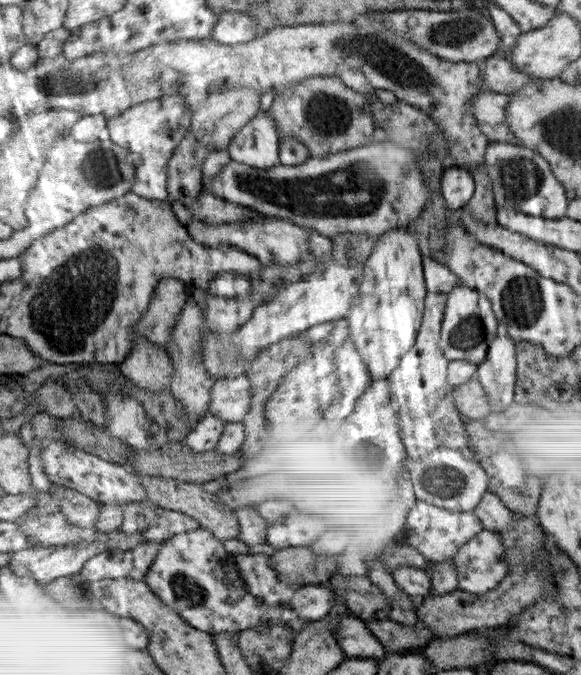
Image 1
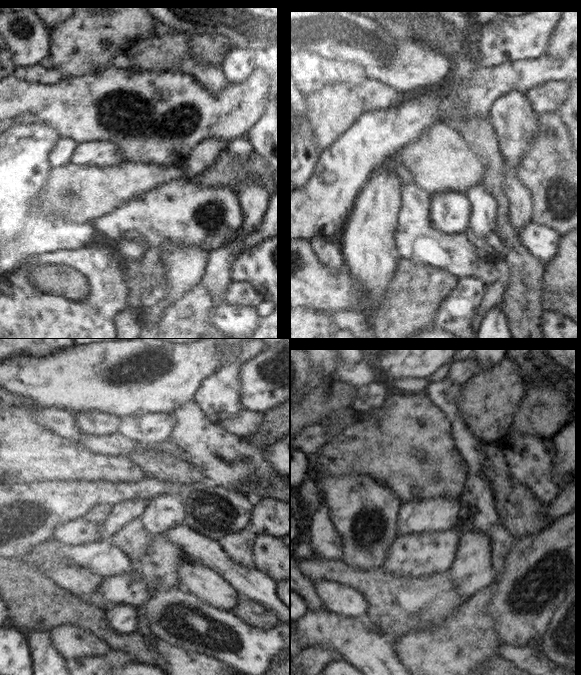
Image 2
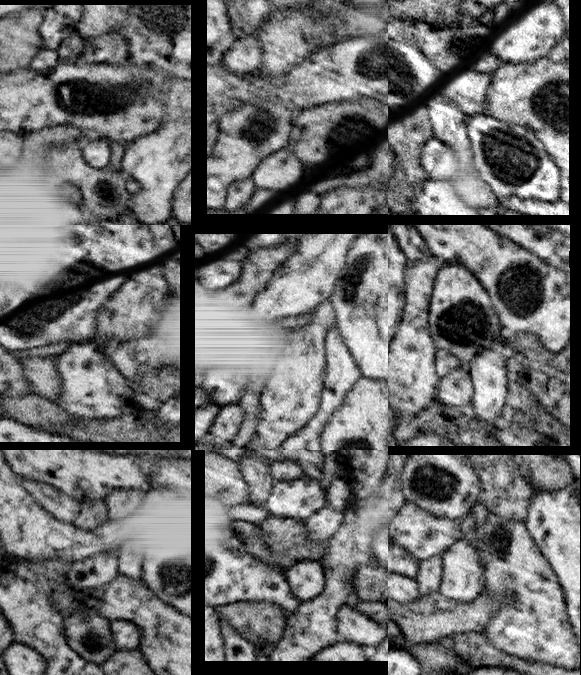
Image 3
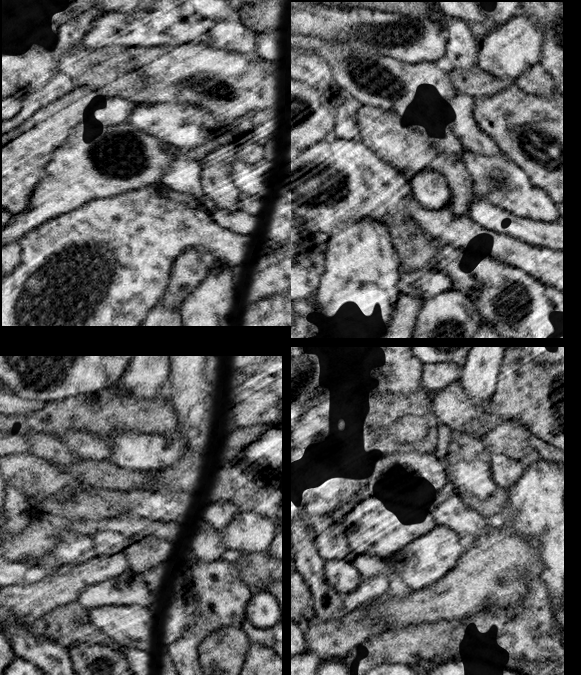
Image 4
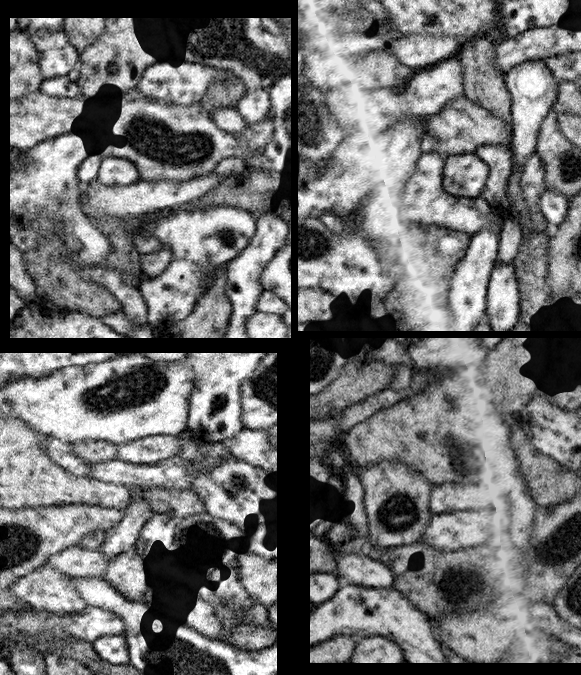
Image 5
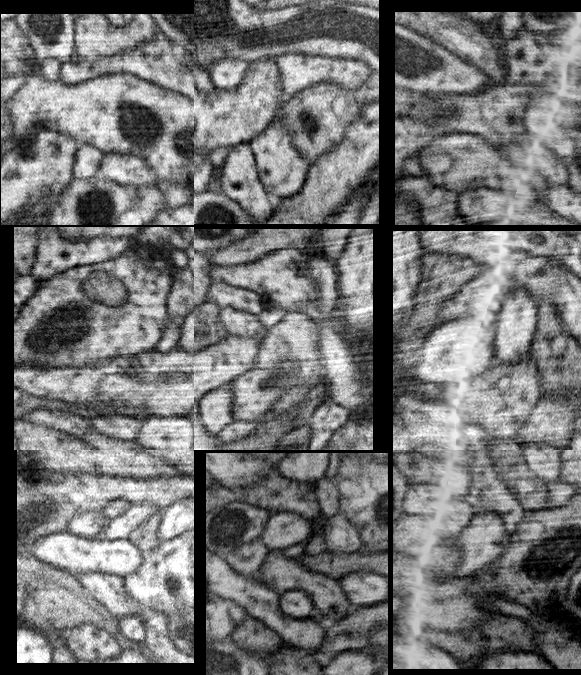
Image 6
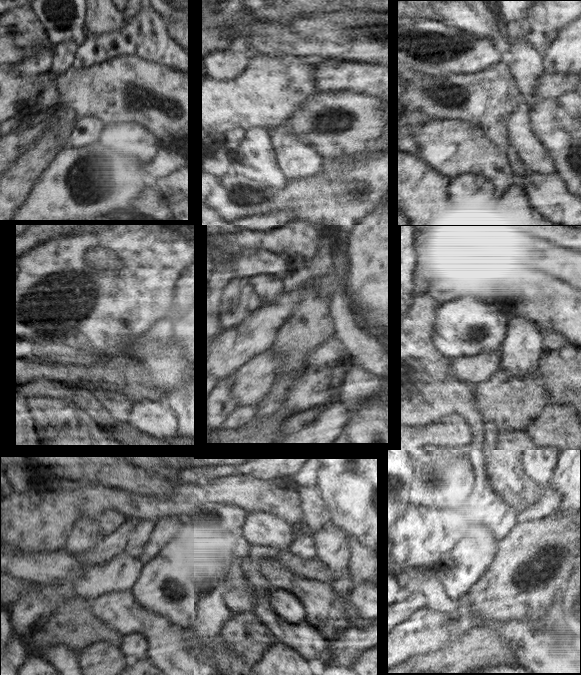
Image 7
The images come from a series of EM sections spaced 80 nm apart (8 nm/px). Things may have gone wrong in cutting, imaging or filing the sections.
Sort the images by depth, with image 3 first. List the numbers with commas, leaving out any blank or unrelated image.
3, 1, 4, 7, 6, 2, 5

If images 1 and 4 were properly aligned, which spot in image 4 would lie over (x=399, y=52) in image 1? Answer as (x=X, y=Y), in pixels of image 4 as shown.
(x=359, y=51)

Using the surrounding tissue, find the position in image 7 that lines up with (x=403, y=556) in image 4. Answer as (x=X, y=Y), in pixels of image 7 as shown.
(x=443, y=565)

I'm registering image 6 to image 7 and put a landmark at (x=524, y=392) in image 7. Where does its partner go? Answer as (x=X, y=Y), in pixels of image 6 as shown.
(x=513, y=395)

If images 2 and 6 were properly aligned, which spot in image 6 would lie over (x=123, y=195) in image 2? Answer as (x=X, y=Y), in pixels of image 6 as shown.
(x=141, y=217)

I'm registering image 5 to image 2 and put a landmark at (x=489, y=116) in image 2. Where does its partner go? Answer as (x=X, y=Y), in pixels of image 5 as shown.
(x=504, y=84)

